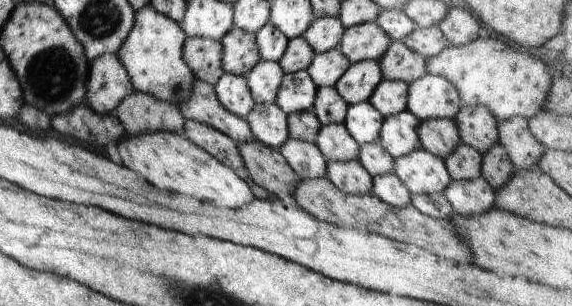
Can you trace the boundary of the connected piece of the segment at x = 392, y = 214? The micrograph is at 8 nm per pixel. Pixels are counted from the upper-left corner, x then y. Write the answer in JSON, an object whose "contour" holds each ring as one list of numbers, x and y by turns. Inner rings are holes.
{"contour":[[303,179,295,185,292,198,311,217,318,220,338,225,351,226,367,232,375,232,398,242,413,244,430,251,437,257,449,259,457,263,473,263,471,250,466,246,456,227,449,219,438,220,428,215,423,215,415,206,407,204,401,209,389,207,381,202,375,195,347,195,335,188,332,181,325,179]]}

